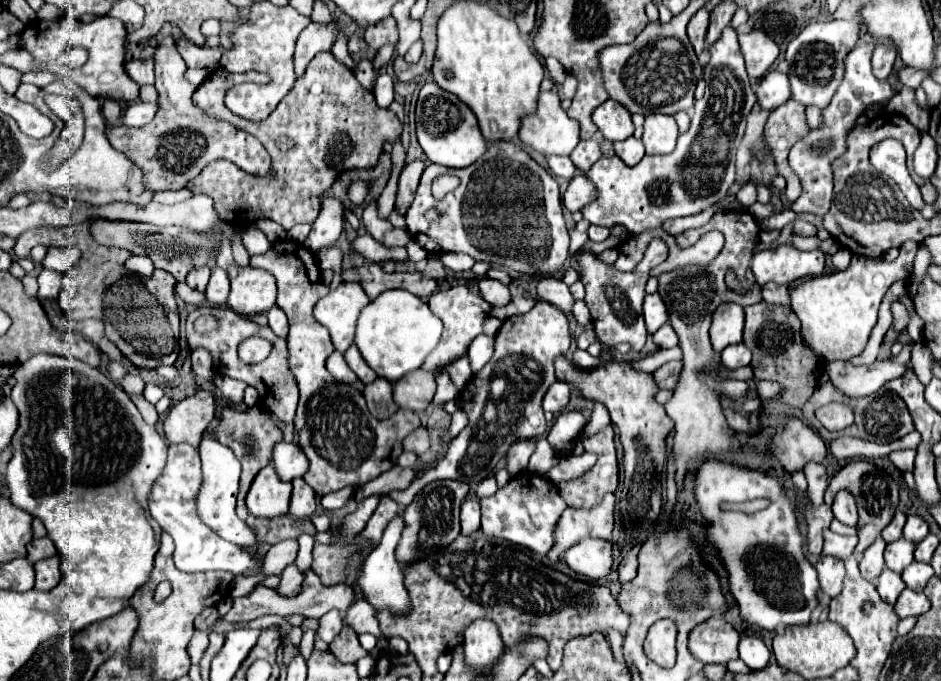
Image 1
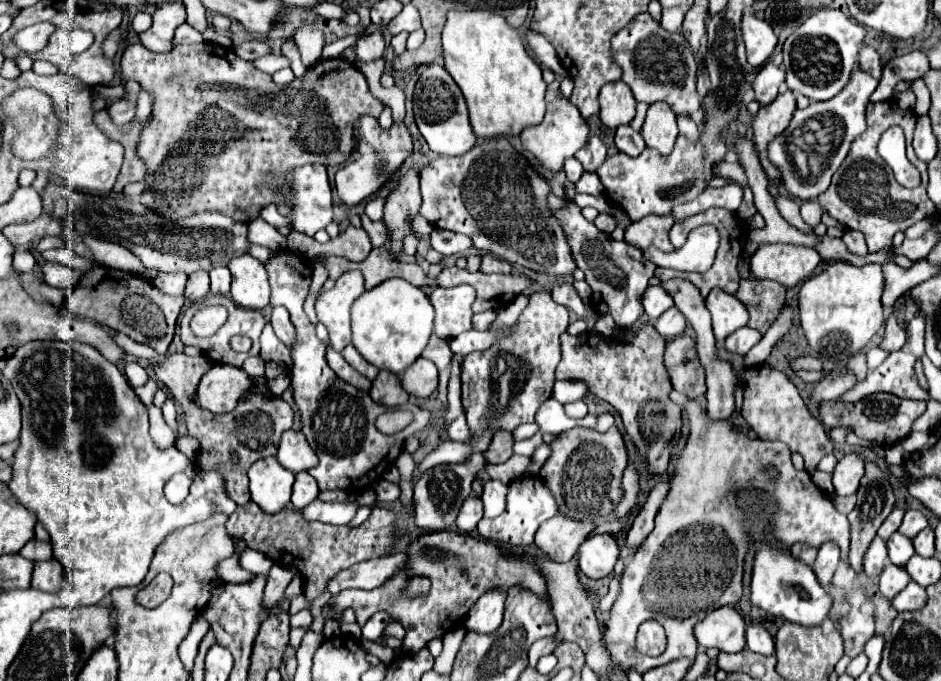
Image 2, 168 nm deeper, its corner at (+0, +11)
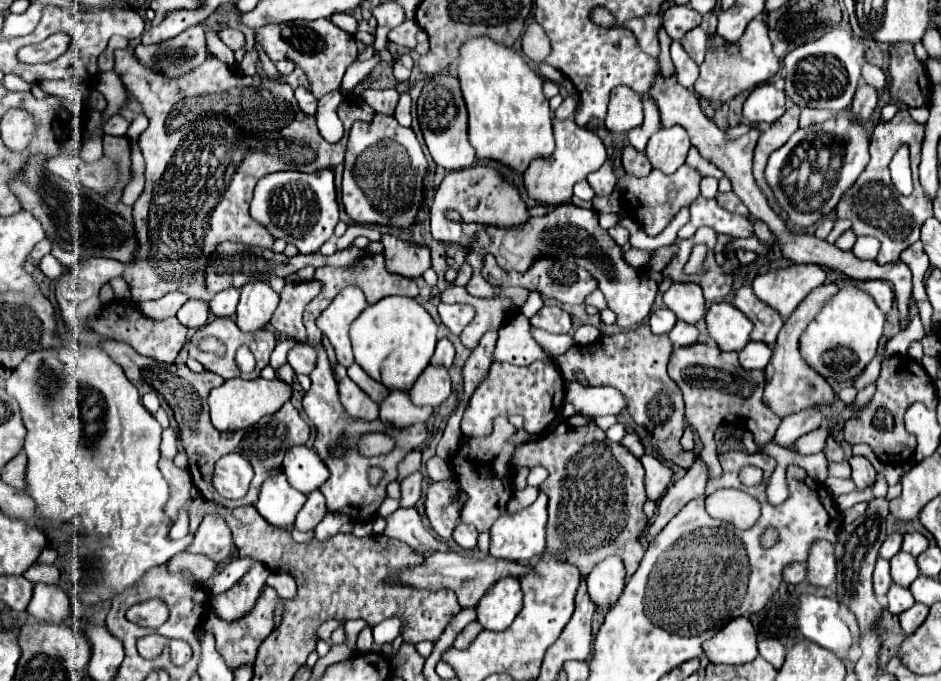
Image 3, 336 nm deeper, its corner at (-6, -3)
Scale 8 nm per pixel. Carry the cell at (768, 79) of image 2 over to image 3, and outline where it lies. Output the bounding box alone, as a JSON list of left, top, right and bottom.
[742,83,784,123]

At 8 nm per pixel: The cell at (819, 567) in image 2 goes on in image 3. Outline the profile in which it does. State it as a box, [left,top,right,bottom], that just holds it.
[804,541,836,589]

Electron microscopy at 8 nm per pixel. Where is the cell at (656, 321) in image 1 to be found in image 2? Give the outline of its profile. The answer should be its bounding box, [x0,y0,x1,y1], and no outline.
[642,285,674,321]

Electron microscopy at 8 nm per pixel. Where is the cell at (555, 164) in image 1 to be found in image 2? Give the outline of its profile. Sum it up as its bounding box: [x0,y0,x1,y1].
[564,157,584,183]

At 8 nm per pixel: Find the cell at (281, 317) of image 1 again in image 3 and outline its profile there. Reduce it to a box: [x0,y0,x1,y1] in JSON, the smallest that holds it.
[288,343,318,375]

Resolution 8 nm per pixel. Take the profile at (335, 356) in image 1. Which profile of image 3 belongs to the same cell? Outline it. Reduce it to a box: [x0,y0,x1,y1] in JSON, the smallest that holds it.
[340,377,378,419]

